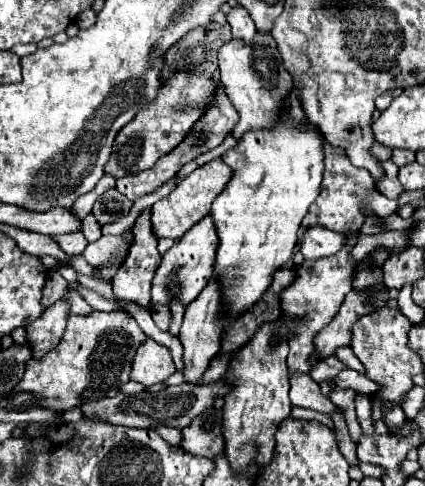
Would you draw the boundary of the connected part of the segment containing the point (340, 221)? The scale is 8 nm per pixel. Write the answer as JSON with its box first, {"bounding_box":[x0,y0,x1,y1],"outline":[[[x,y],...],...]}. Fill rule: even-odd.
{"bounding_box":[303,142,397,234],"outline":[[[325,142],[325,172],[323,172],[323,184],[321,184],[321,194],[317,196],[317,200],[313,202],[313,206],[309,206],[307,216],[303,218],[303,228],[311,228],[311,226],[325,226],[333,232],[339,234],[347,234],[347,232],[357,232],[363,226],[363,214],[361,214],[361,206],[363,202],[367,202],[367,206],[377,214],[377,216],[391,216],[397,212],[397,200],[389,200],[383,194],[379,194],[373,186],[371,174],[363,168],[357,168],[349,162],[345,150],[331,146],[329,142]]]}

